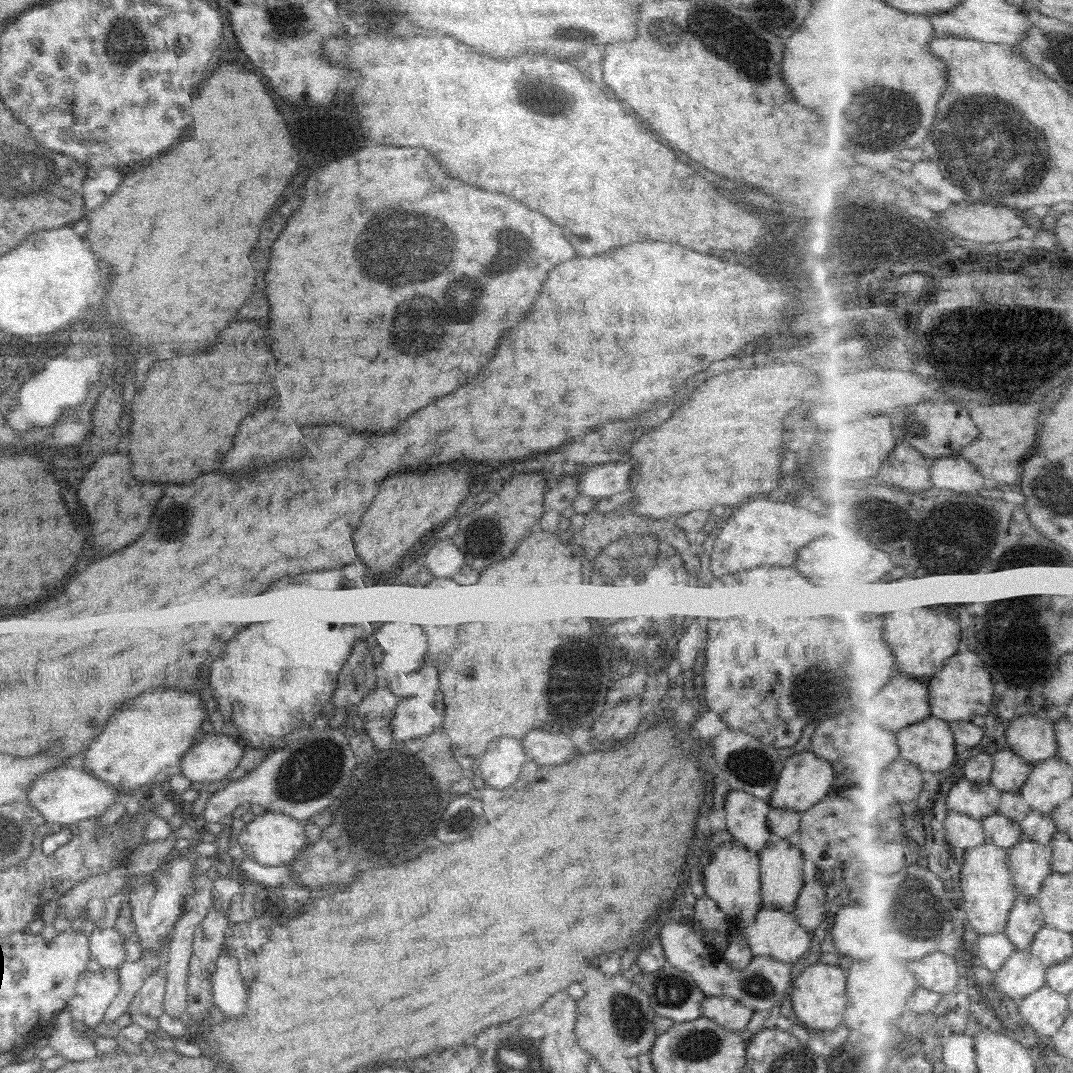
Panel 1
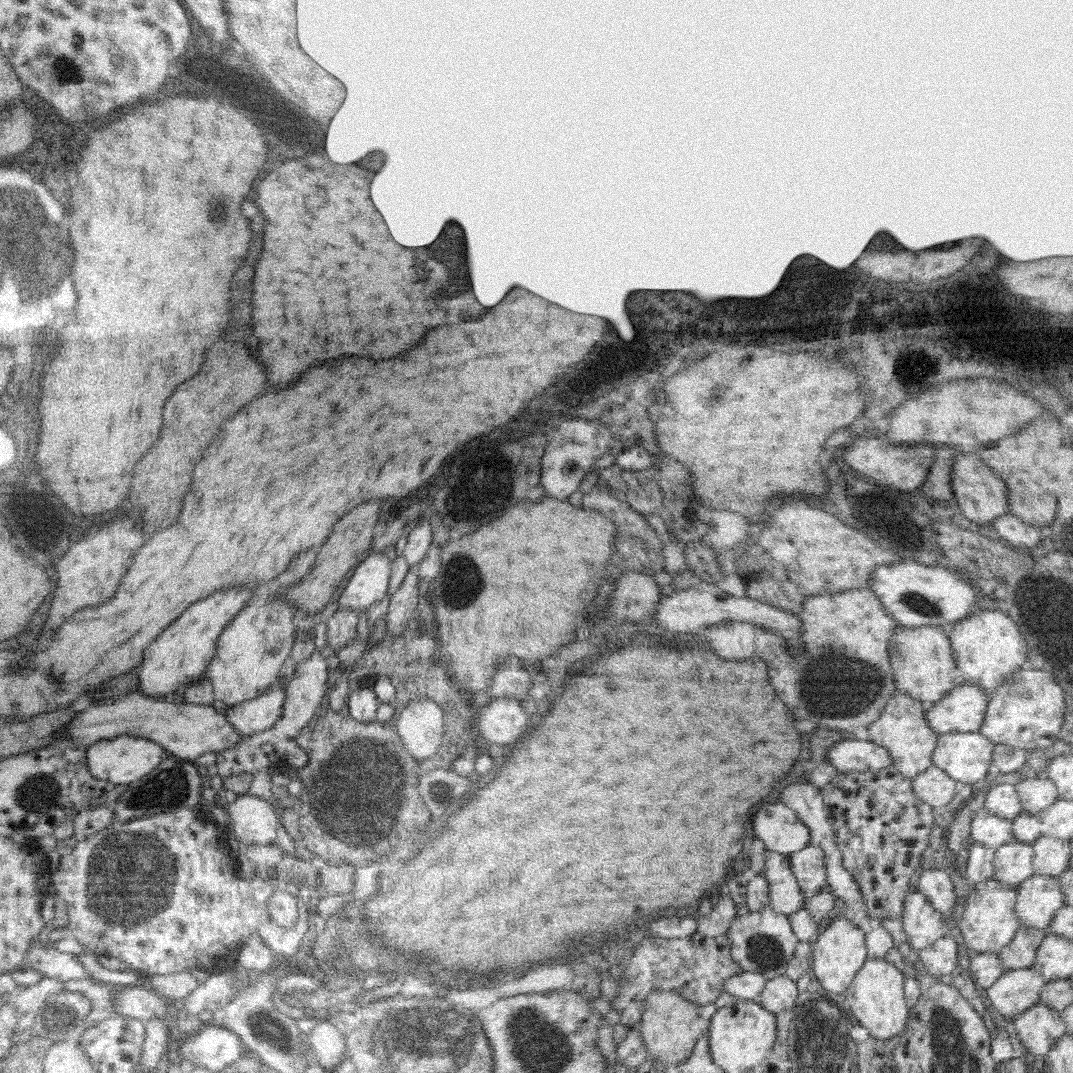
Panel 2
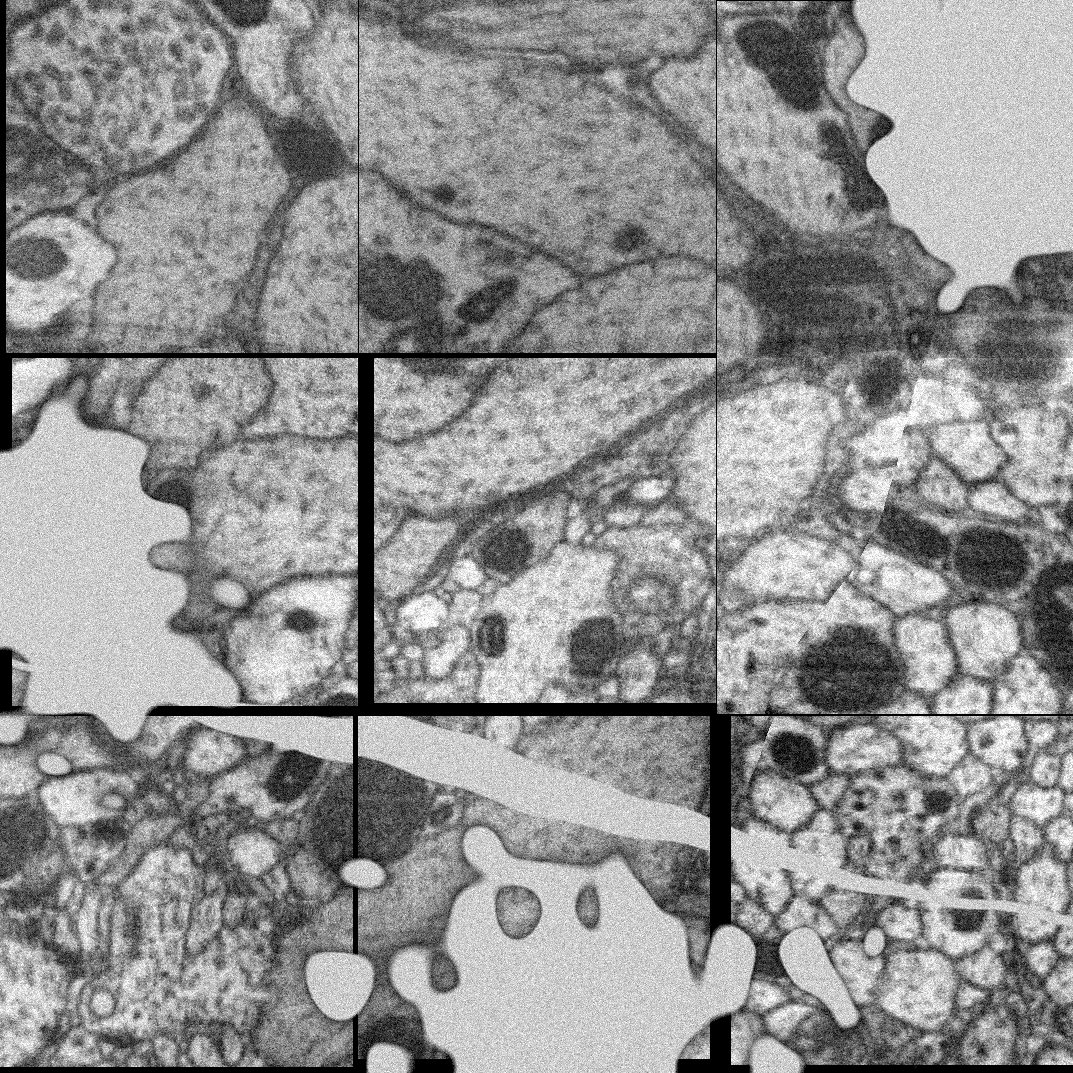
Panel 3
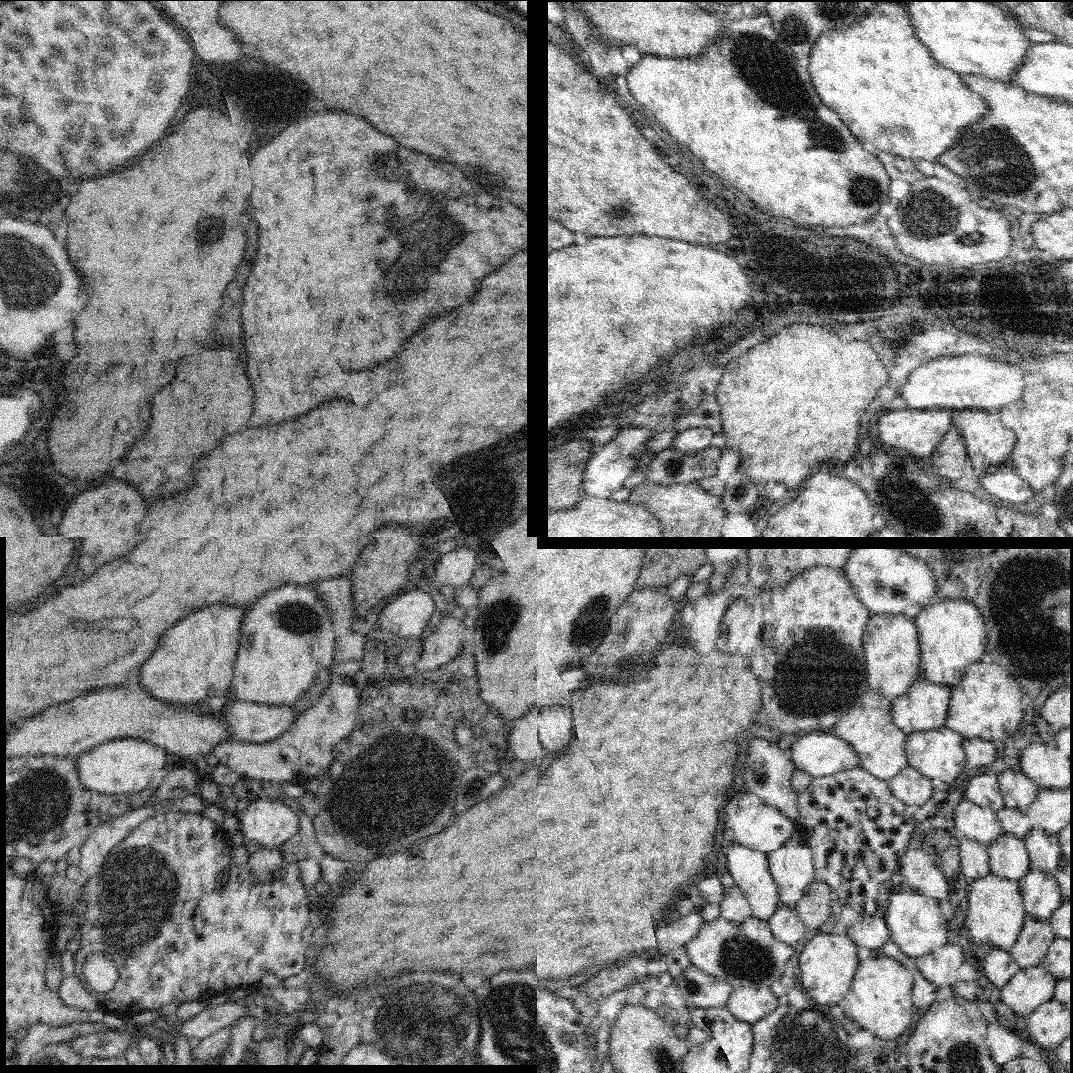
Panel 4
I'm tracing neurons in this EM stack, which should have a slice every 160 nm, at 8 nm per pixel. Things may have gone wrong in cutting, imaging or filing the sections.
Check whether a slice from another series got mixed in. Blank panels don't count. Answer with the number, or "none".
none

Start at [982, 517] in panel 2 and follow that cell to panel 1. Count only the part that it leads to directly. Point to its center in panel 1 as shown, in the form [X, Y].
[936, 431]

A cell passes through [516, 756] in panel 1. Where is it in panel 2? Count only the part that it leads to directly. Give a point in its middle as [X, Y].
[502, 719]

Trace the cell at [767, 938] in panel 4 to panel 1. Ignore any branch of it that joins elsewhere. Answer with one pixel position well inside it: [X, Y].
[763, 986]

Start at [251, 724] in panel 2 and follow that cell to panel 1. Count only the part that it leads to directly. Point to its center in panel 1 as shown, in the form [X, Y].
[217, 755]

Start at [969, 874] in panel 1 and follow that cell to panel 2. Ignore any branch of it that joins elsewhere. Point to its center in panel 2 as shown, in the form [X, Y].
[989, 921]

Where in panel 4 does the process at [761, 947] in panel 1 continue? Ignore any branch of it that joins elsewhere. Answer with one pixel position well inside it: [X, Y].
[786, 926]

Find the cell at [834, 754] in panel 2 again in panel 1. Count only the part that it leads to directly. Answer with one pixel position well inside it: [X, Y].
[806, 778]

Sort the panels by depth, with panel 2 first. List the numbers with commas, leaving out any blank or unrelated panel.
2, 4, 3, 1

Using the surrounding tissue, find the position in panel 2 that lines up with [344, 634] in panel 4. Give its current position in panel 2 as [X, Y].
[310, 624]

